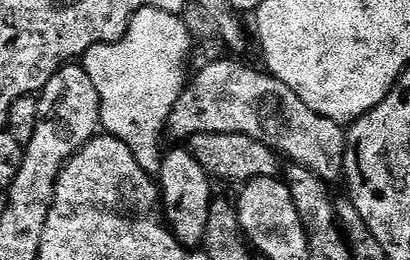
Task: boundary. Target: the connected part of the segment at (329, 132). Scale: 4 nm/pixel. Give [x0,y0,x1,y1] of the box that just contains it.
[165,59,347,183]

